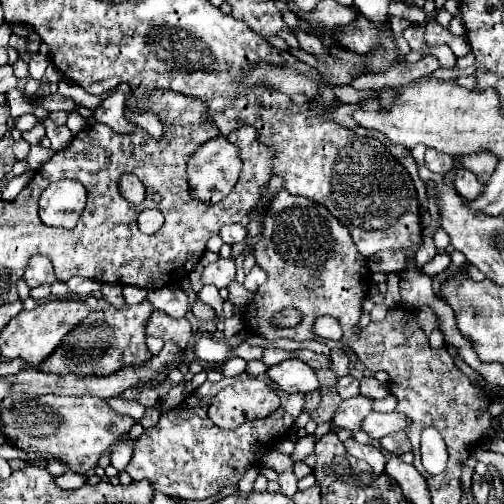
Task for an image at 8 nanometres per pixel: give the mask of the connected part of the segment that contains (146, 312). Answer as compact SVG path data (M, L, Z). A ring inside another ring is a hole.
M142 300L136 306L124 304L122 308L108 306L106 310L94 310L66 340L62 340L58 352L40 364L40 370L52 374L90 374L90 376L106 376L116 372L124 364L142 364L148 360L150 352L146 348L146 324L154 312L150 300Z

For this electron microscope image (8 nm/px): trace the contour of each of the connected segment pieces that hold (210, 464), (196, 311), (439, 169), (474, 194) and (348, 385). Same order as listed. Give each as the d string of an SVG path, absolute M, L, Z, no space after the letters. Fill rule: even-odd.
M206 382L204 386L194 390L178 408L162 414L160 422L154 428L144 430L134 446L134 454L130 464L126 466L126 472L134 480L150 480L154 484L154 490L168 496L186 500L210 498L220 488L238 484L246 466L256 464L258 460L261 462L262 453L266 455L266 452L258 451L270 450L276 440L274 436L286 434L292 428L306 402L306 394L302 392L288 394L278 390L282 402L274 414L264 420L242 424L234 430L222 430L208 420L208 404L216 396L216 392L216 384Z
M200 299L193 304L192 312L200 320L212 321L216 318L214 309Z
M428 148L426 150L426 164L428 164L430 172L448 174L454 168L454 158L446 156L446 154L440 154L440 152L434 152L434 148Z
M458 168L456 170L454 186L456 186L458 194L464 200L476 200L482 194L482 188L484 188L484 184L470 170L466 170L466 168Z
M344 376L338 380L338 394L342 398L352 398L352 396L358 396L360 394L360 388L358 388L358 380L354 376Z

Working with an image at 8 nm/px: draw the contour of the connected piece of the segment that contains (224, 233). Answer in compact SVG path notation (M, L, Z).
M228 224L220 230L220 238L226 242L226 244L238 244L242 240L248 238L248 230L242 226L242 224Z

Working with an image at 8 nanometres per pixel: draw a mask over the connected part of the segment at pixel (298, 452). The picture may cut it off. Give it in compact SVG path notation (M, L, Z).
M306 434L296 442L296 450L292 454L292 460L304 460L308 454L314 452L314 444L316 444L316 436L314 434Z

